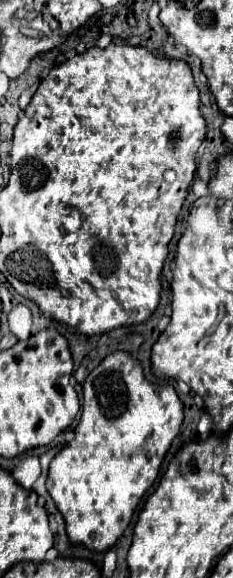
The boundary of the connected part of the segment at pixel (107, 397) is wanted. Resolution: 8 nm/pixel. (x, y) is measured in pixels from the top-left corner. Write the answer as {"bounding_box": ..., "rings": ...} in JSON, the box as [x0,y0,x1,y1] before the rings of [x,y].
{"bounding_box":[47,352,183,552],"rings":[[[127,352],[107,356],[85,380],[81,422],[75,428],[75,438],[51,462],[47,476],[47,492],[61,512],[71,544],[83,544],[93,552],[111,550],[129,526],[133,512],[155,484],[161,462],[179,434],[183,422],[183,404],[175,388],[155,388],[145,380],[139,360]]]}

